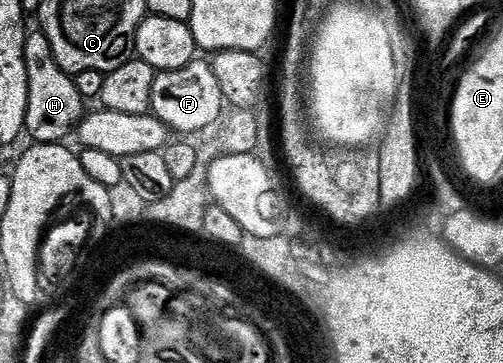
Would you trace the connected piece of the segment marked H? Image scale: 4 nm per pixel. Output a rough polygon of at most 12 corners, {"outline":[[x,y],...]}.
{"outline":[[43,29],[24,39],[36,144],[65,141],[86,114]]}

